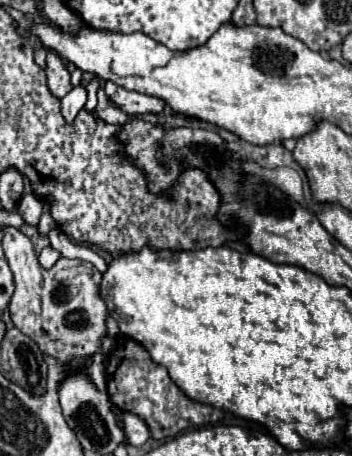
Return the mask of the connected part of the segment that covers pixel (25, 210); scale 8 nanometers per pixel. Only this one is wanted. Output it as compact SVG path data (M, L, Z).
M27 194L21 202L19 202L19 214L21 218L29 224L29 226L37 226L39 224L39 218L41 218L41 212L43 212L43 204L37 196L33 194Z

